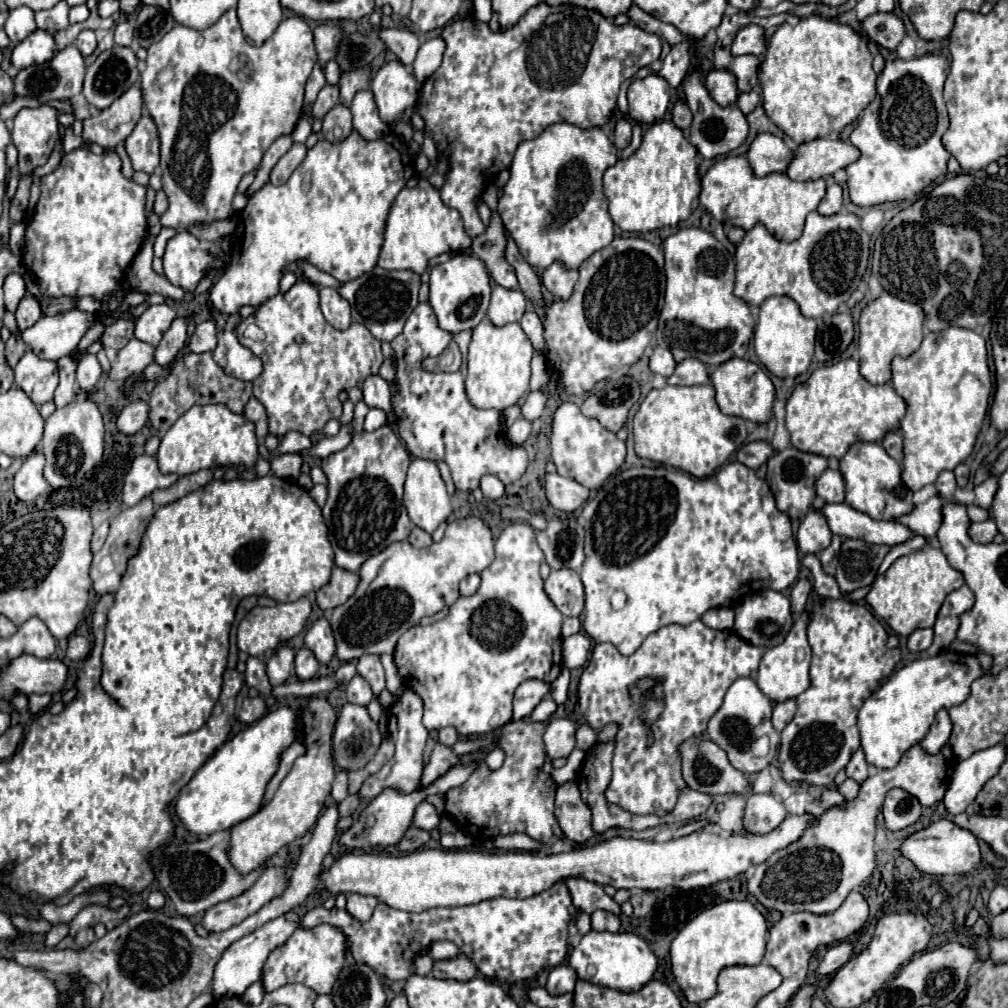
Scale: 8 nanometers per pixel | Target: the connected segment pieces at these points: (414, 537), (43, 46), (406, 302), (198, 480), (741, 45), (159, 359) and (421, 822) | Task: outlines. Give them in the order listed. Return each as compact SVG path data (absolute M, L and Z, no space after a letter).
M414 527L414 529L412 529L408 541L410 541L414 547L428 547L428 545L432 545L432 537L430 537L426 531L422 531L420 527Z
M36 29L24 41L20 41L12 51L12 65L16 69L26 69L36 63L50 61L54 57L54 37Z
M374 267L372 271L344 281L338 287L338 293L348 299L352 305L352 319L370 329L370 333L380 341L392 341L404 327L406 319L418 305L418 289L420 275L412 271L386 271L382 267Z
M202 469L202 471L196 471L196 473L190 473L190 475L184 475L180 477L174 485L166 487L166 489L158 489L152 493L152 499L156 503L156 507L168 503L168 501L176 501L180 497L184 497L186 493L190 491L196 491L200 489L202 485L206 485L208 481L212 479L212 471L210 469Z
M748 25L738 31L734 43L732 43L732 55L756 55L760 57L766 51L764 45L764 29L758 25Z
M176 317L170 325L170 329L164 333L160 345L156 347L156 355L154 361L158 365L168 365L170 361L176 359L176 355L184 349L188 341L188 321L184 317Z
M422 801L422 803L416 807L416 811L414 811L414 821L412 821L412 823L414 823L414 827L418 827L418 829L432 831L432 829L438 825L436 817L438 817L438 813L436 813L434 805L428 803L428 801Z

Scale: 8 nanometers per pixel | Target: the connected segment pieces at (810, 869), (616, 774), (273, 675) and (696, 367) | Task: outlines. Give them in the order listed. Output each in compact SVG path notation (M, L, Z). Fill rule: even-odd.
M920 743L912 745L900 763L892 769L882 769L868 777L860 785L860 793L846 809L832 807L818 817L816 825L800 837L800 841L788 845L780 853L774 853L768 861L754 867L754 875L748 881L748 891L766 907L780 913L808 911L814 915L834 913L850 891L860 887L874 871L874 823L878 809L882 807L886 791L900 787L912 793L924 807L942 801L952 773L956 769L956 755L950 745L944 745L936 755L922 749Z
M694 621L692 625L666 625L648 635L630 657L624 657L612 643L596 643L580 675L578 703L582 715L596 733L608 723L618 725L612 781L606 789L606 801L636 815L668 815L680 791L686 787L680 769L680 745L694 737L708 739L708 721L716 709L720 709L724 693L732 681L756 677L762 655L764 647L744 641L736 631L716 631L702 621ZM642 679L652 679L656 685L642 695L642 701L634 701L630 689ZM648 699L664 703L660 717L652 725L642 719L642 703ZM648 735L654 739L652 745L648 745Z
M288 645L278 647L276 653L266 663L270 683L272 685L282 685L290 677L292 665L294 665L294 649L288 647Z
M684 359L682 363L676 365L674 373L668 377L668 385L698 385L708 381L710 377L706 365L696 359Z

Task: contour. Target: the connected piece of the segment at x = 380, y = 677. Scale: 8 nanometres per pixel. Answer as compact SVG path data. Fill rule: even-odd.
M362 655L358 659L358 673L370 683L374 696L377 697L382 689L386 689L386 677L384 677L384 667L380 663L378 655Z

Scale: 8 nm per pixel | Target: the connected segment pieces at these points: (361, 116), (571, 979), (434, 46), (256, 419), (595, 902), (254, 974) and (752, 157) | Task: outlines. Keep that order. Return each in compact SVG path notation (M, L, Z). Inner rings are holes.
M362 89L356 93L352 105L350 105L352 117L354 117L354 129L368 139L382 137L386 131L386 123L382 121L376 101L372 97L370 89Z
M562 963L562 965L556 965L550 975L548 975L548 983L546 983L546 989L550 995L562 995L562 993L572 993L574 991L574 985L576 985L576 971Z
M440 37L426 41L416 55L416 79L422 83L432 75L432 71L436 71L440 67L442 61L442 53L444 53L444 41Z
M250 397L246 409L244 409L244 417L250 419L254 425L256 425L256 437L260 441L264 441L264 437L268 435L268 425L266 425L266 409L264 405L256 399L256 397Z
M568 877L564 879L564 885L568 887L570 891L570 897L572 897L572 903L584 911L584 913L592 913L596 909L612 909L612 913L620 915L620 905L608 897L602 889L602 885L598 883L592 883L592 881L586 881L586 879L574 879L574 877Z
M288 911L272 921L268 921L266 925L262 925L260 929L256 929L254 933L242 937L240 941L232 943L224 955L220 957L220 961L216 963L214 969L214 981L212 981L212 991L216 997L240 997L252 983L262 979L262 967L270 955L270 951L274 951L276 947L284 945L288 941L288 937L296 931L296 927L300 925L300 917L294 911Z
M760 133L748 153L746 159L750 161L750 167L756 177L764 177L774 171L784 171L788 167L788 161L792 159L792 149L786 147L786 143L770 133Z

